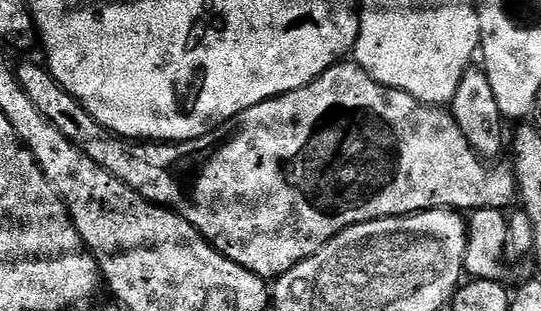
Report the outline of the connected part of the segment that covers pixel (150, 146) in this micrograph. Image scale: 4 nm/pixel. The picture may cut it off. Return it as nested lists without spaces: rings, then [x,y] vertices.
[[[353,60],[336,63],[332,68],[325,70],[316,80],[312,80],[312,84],[308,84],[304,88],[296,88],[296,92],[288,92],[264,100],[260,104],[248,108],[243,114],[236,115],[230,122],[219,126],[212,133],[191,142],[156,143],[119,138],[117,134],[105,130],[72,95],[64,92],[64,88],[60,88],[60,84],[50,75],[50,71],[46,69],[45,65],[38,63],[37,66],[34,62],[26,62],[22,67],[20,65],[17,67],[16,73],[18,82],[24,88],[28,100],[32,100],[36,112],[40,112],[40,116],[44,116],[44,120],[56,124],[56,128],[60,128],[60,132],[64,132],[66,139],[76,148],[80,148],[80,152],[84,152],[84,156],[88,156],[88,160],[96,160],[96,164],[100,164],[100,168],[104,168],[109,174],[116,176],[116,180],[120,180],[128,188],[132,188],[140,196],[144,196],[144,200],[154,202],[157,206],[164,206],[167,210],[173,210],[184,220],[188,220],[188,224],[192,224],[192,228],[199,230],[202,237],[222,254],[225,254],[228,260],[248,268],[248,272],[267,280],[276,280],[281,274],[287,274],[292,268],[296,268],[296,264],[308,260],[308,256],[312,256],[320,248],[324,248],[324,244],[331,242],[340,232],[361,222],[371,222],[377,218],[402,218],[406,214],[418,214],[422,210],[473,212],[480,208],[496,208],[505,211],[506,205],[512,200],[515,201],[518,192],[518,181],[514,179],[513,169],[506,165],[494,166],[489,170],[486,167],[489,165],[478,157],[472,144],[468,144],[464,132],[460,132],[449,109],[426,106],[423,102],[418,102],[412,96],[408,96],[408,92],[381,86],[375,78],[368,76],[368,72],[364,72],[364,68]]]

